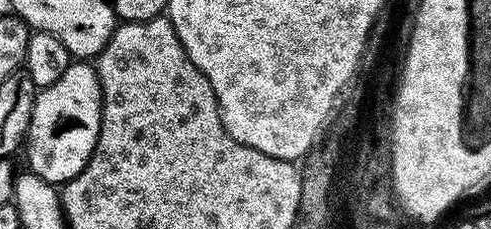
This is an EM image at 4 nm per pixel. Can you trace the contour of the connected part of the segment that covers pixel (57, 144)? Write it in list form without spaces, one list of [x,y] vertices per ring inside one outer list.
[[[71,63],[56,83],[38,92],[33,104],[29,135],[23,146],[23,153],[29,156],[28,172],[54,187],[75,179],[95,151],[100,126],[101,84],[96,68],[89,63]]]

